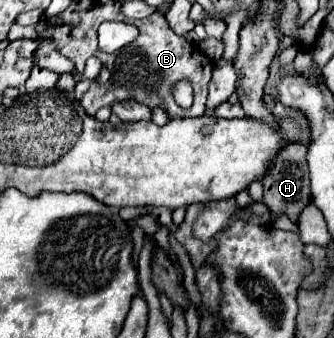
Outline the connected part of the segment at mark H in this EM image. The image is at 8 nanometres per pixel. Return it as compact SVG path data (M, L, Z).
M288 145L278 153L274 159L270 173L262 179L264 183L264 203L272 211L274 217L286 215L290 221L298 221L304 207L310 203L310 179L308 179L308 165L306 165L308 145Z

